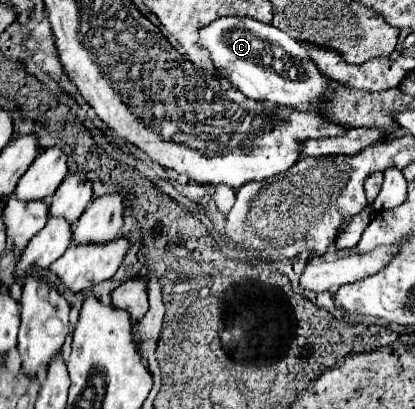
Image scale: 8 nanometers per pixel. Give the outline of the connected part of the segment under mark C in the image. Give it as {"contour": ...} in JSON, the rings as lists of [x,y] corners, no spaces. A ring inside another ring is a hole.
{"contour":[[[219,16],[199,28],[199,46],[211,56],[221,84],[229,84],[255,100],[269,100],[291,108],[315,106],[331,94],[333,82],[325,80],[297,40],[283,30],[253,18]]]}

